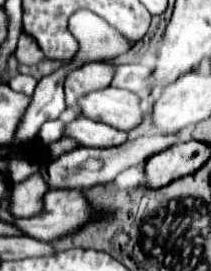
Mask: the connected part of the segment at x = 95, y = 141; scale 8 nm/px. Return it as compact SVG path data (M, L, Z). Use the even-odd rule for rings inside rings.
M76 116L64 128L64 136L74 138L80 146L94 146L94 148L110 148L126 142L126 132L116 130L108 124L94 122L84 116Z

